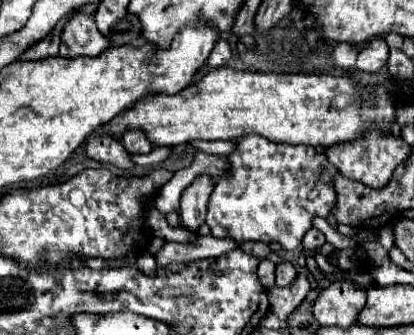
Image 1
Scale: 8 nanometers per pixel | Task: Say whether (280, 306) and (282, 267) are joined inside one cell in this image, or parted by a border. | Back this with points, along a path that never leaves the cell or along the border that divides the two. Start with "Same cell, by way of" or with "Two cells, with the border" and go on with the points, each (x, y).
Two cells, with the border (276, 285), (280, 287), (290, 286), (297, 279), (298, 273)

